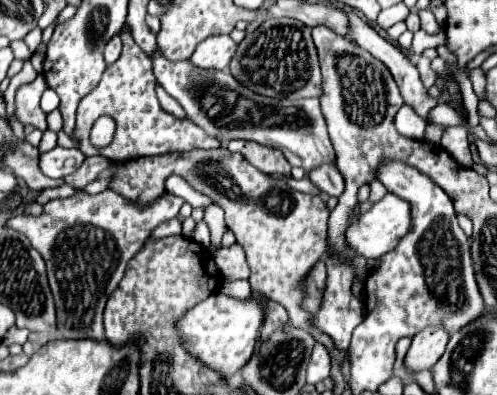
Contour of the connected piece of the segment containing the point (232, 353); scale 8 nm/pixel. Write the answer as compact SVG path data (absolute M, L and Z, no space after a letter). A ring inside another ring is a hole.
M215 292L197 308L191 308L181 320L179 320L179 334L183 338L185 348L197 356L203 364L209 364L209 368L221 372L225 378L241 370L247 360L251 358L259 330L265 320L265 294L261 292L251 292L247 300L239 300L221 292Z

